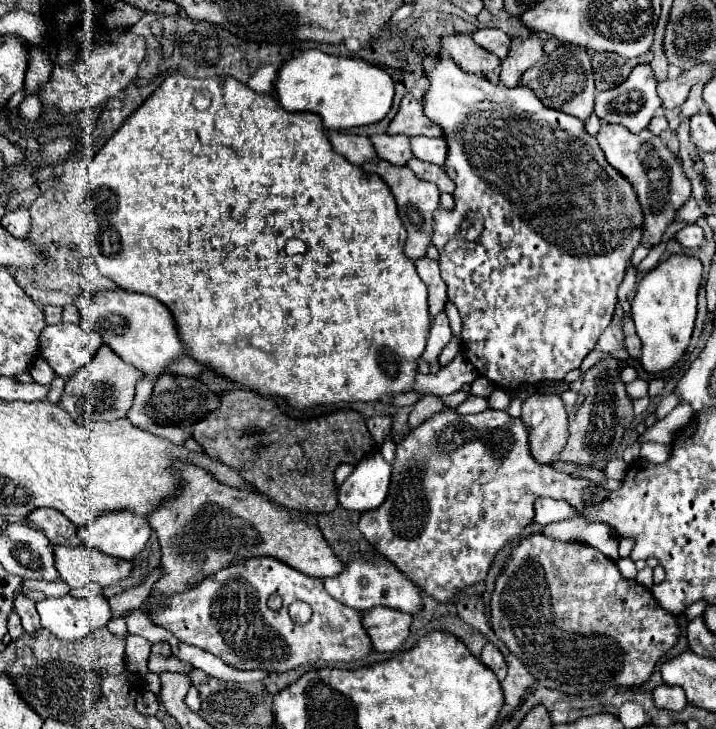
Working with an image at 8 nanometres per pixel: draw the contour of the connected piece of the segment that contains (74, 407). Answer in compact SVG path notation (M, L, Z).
M102 344L100 350L96 352L96 356L90 360L90 364L80 368L80 372L76 372L74 376L70 376L66 380L66 388L64 388L60 406L66 412L70 412L70 416L74 420L76 420L76 412L80 412L90 422L94 422L94 420L112 422L112 420L124 418L132 406L136 382L142 376L144 374L140 370L136 370L132 364L120 360L120 356L112 348L108 348L108 344Z

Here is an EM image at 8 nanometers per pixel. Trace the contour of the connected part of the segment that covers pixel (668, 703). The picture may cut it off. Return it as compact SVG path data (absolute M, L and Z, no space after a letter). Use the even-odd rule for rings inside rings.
M658 686L654 692L654 706L662 708L662 710L672 710L672 712L680 712L688 706L688 700L684 696L684 690L680 686Z

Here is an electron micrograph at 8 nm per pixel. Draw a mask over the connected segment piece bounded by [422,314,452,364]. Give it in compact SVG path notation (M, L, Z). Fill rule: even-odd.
M444 314L436 316L436 320L432 320L432 326L430 326L426 350L422 354L424 362L428 362L428 364L436 362L440 352L444 350L444 346L450 342L450 338L452 338L452 332L450 332L450 326L448 326L448 318Z

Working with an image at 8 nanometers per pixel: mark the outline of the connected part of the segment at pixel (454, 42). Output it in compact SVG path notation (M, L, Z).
M452 34L444 36L440 40L440 48L444 54L448 54L462 70L472 74L484 74L488 70L494 70L500 66L500 58L478 46L472 38L472 34Z

